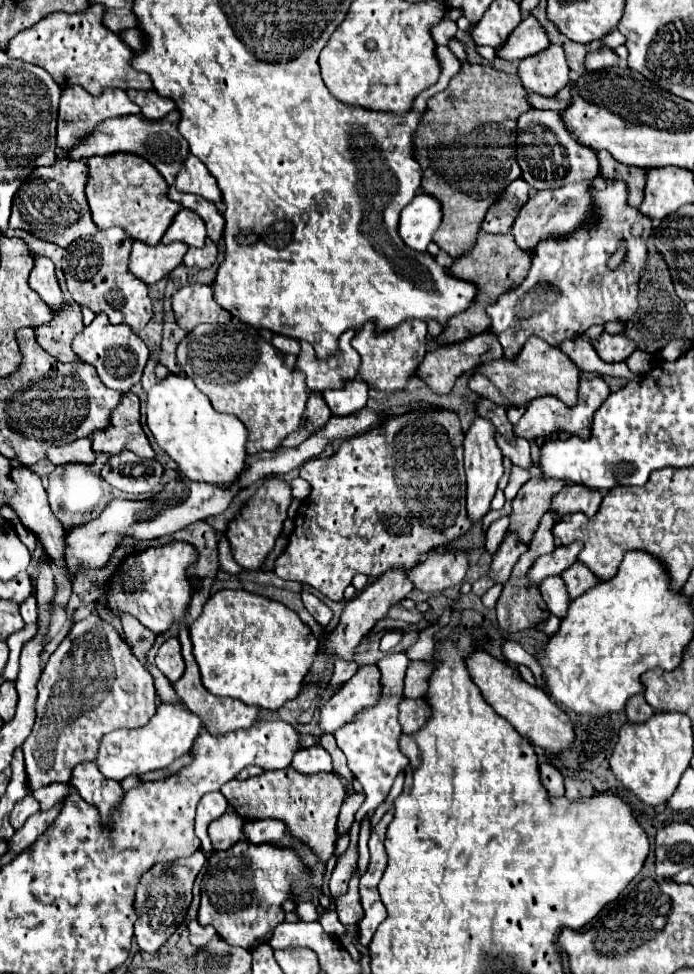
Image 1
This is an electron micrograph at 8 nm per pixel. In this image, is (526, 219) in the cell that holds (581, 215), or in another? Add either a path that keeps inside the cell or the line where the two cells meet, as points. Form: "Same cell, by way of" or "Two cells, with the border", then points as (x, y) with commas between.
Same cell, by way of (546, 229)

